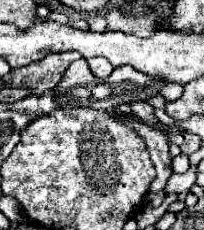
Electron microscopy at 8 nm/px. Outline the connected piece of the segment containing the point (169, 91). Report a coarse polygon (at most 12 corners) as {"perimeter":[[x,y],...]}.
{"perimeter":[[165,84],[159,90],[165,100],[175,100],[183,84]]}

